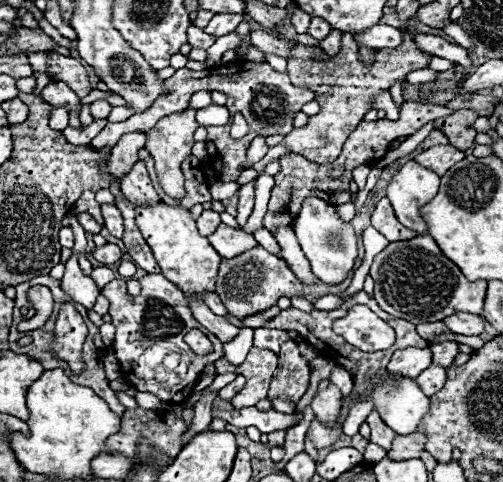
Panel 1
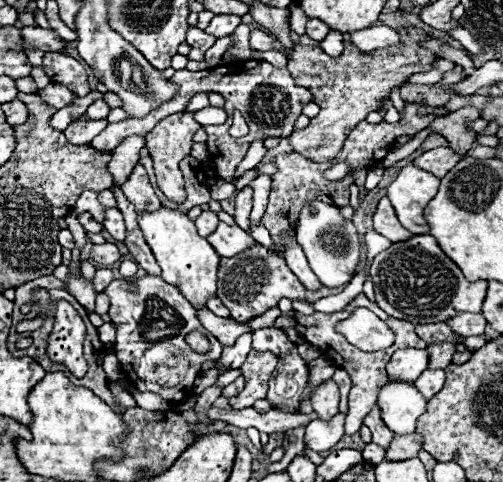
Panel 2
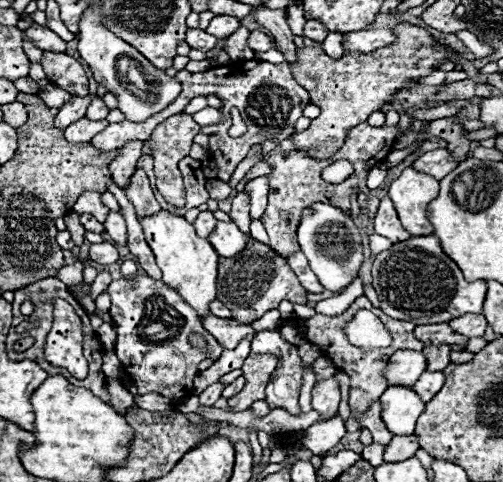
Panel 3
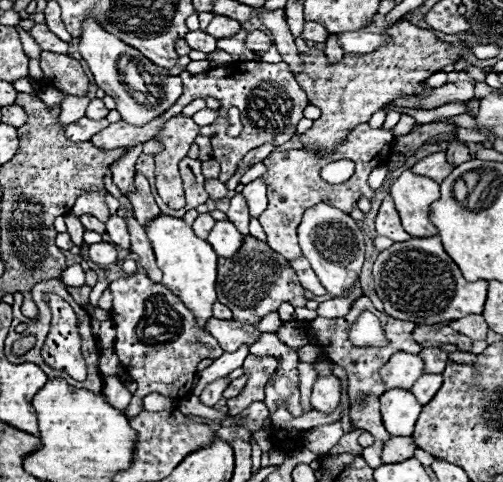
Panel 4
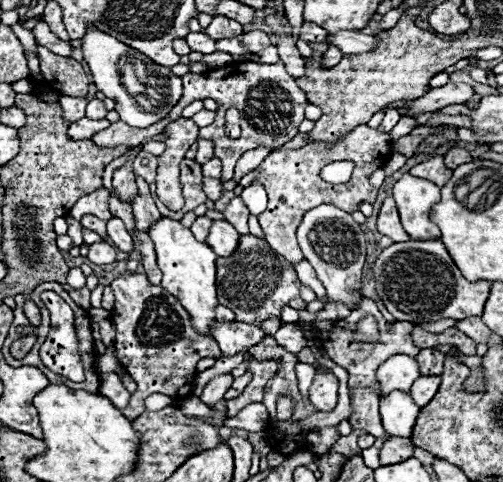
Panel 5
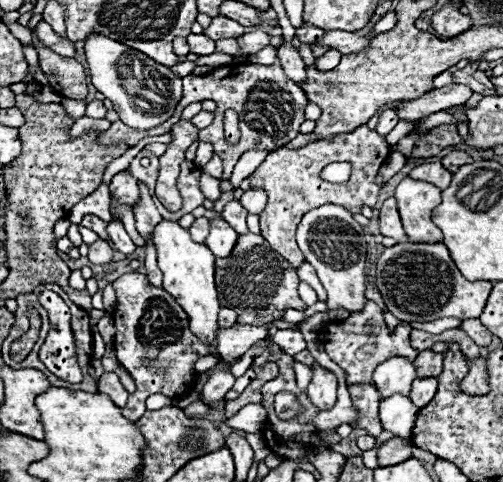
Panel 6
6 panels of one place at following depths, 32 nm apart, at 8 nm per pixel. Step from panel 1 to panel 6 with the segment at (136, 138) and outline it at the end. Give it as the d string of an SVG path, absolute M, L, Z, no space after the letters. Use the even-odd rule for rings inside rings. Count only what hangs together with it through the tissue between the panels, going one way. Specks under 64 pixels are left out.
M126 172L116 174L116 176L112 178L112 182L110 182L110 194L112 194L112 200L114 200L116 204L134 208L134 204L138 204L138 196L140 196L138 180L132 178L132 176L126 174Z

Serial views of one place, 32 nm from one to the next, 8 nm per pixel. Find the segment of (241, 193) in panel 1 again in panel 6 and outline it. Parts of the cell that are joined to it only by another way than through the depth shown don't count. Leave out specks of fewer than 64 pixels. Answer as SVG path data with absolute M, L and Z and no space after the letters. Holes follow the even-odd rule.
M232 200L224 206L222 210L222 218L238 232L238 234L246 234L248 226L246 226L246 210L242 208L242 204L238 200Z

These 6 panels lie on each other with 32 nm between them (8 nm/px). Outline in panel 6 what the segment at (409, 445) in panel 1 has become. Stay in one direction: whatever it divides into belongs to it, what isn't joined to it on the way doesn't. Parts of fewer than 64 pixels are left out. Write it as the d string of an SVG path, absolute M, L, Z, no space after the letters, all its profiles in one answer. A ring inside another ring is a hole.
M394 438L384 442L378 448L378 466L400 464L402 460L408 460L410 456L412 456L412 446L406 444L402 438Z

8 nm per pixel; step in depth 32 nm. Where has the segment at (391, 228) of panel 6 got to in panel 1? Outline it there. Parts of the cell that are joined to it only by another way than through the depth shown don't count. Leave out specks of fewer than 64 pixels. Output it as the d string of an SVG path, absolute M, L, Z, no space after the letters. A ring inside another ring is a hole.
M382 198L382 200L376 204L376 210L374 210L374 214L372 214L372 226L374 226L382 236L386 236L390 242L402 242L402 240L410 240L410 238L418 236L416 232L410 232L408 228L404 228L404 226L396 220L394 210L392 210L388 198Z

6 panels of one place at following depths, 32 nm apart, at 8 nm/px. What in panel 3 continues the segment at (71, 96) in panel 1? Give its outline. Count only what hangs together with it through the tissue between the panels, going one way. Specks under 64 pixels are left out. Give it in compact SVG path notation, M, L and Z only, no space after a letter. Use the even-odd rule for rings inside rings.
M54 84L44 86L38 96L40 96L40 98L44 100L44 104L50 106L50 108L60 108L60 106L70 98L70 94L68 94L66 90L62 90L62 88L54 86Z

